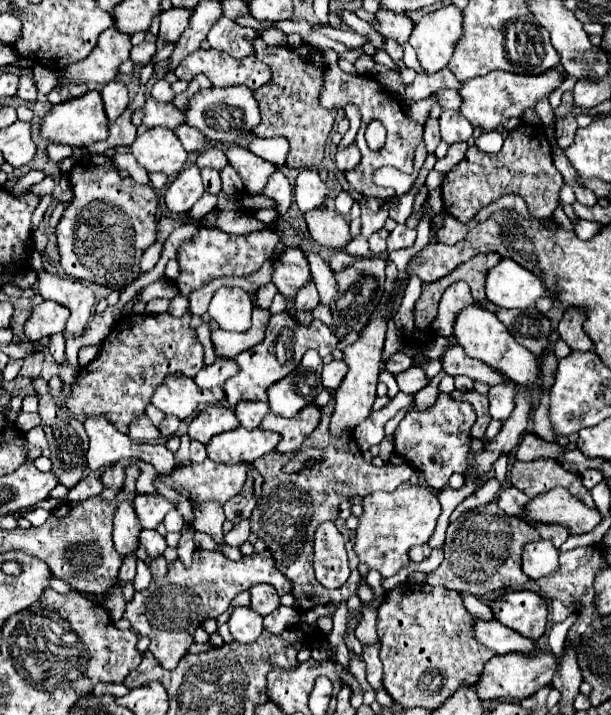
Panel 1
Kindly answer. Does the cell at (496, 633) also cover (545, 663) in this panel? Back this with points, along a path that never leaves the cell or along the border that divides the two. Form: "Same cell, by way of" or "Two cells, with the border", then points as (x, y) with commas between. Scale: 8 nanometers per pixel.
Two cells, with the border (497, 655), (511, 655), (511, 653), (520, 653), (521, 655), (529, 656), (531, 658), (538, 654), (538, 651)

